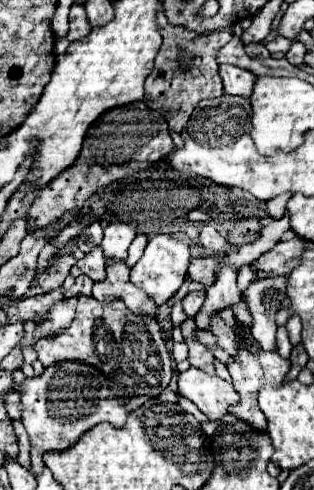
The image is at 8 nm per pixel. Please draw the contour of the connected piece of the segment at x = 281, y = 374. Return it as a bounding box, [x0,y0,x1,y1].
[229,349,289,431]

